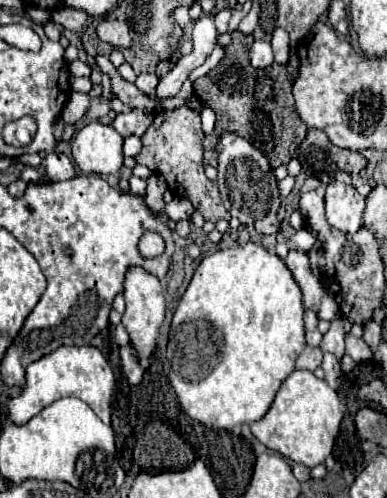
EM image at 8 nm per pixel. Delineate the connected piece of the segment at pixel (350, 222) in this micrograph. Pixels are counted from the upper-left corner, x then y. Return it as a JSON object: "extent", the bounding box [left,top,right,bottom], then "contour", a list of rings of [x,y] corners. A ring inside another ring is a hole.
{"extent":[325,180,365,234],"contour":[[[339,180],[327,186],[325,212],[327,222],[333,228],[345,234],[355,234],[363,226],[363,210],[365,210],[365,198],[353,186]]]}

